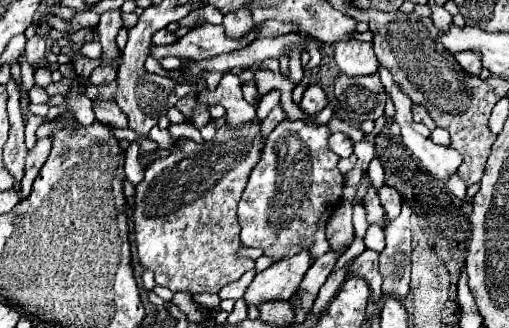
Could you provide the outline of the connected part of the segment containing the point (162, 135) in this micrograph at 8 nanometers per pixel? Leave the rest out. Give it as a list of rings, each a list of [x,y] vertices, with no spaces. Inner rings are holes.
[[[157,125],[151,129],[149,137],[153,137],[153,139],[155,139],[155,141],[161,145],[161,149],[169,149],[169,147],[175,147],[175,143],[179,141],[177,137],[173,137],[173,135],[169,133],[169,129],[159,129]]]

